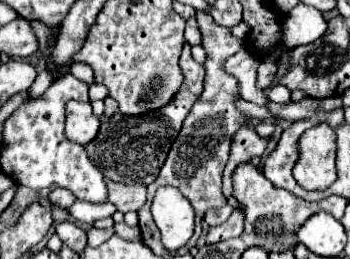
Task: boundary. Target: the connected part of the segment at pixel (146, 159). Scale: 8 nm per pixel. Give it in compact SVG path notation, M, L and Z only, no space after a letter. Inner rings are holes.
M185 43L183 53L181 53L181 69L185 73L185 83L171 101L171 105L159 109L159 113L149 113L143 117L127 117L121 113L115 113L111 119L107 119L101 125L99 137L91 141L91 145L85 145L87 155L93 157L95 167L99 167L105 175L119 175L119 183L125 185L151 185L159 169L163 167L163 161L171 149L171 143L175 141L183 119L191 111L193 103L199 99L203 91L203 79L205 79L205 67L199 65L191 57L191 45ZM105 157L113 157L113 161L107 165Z

